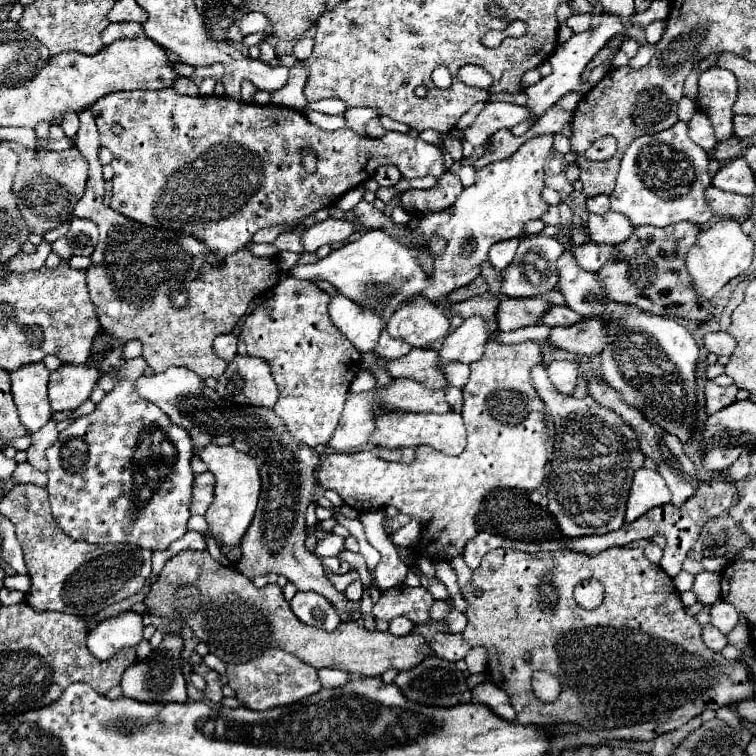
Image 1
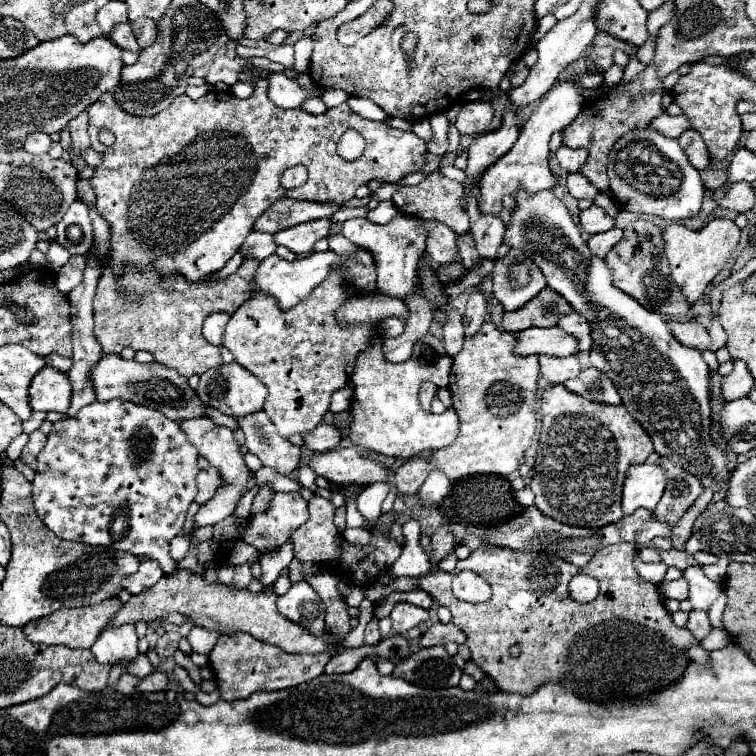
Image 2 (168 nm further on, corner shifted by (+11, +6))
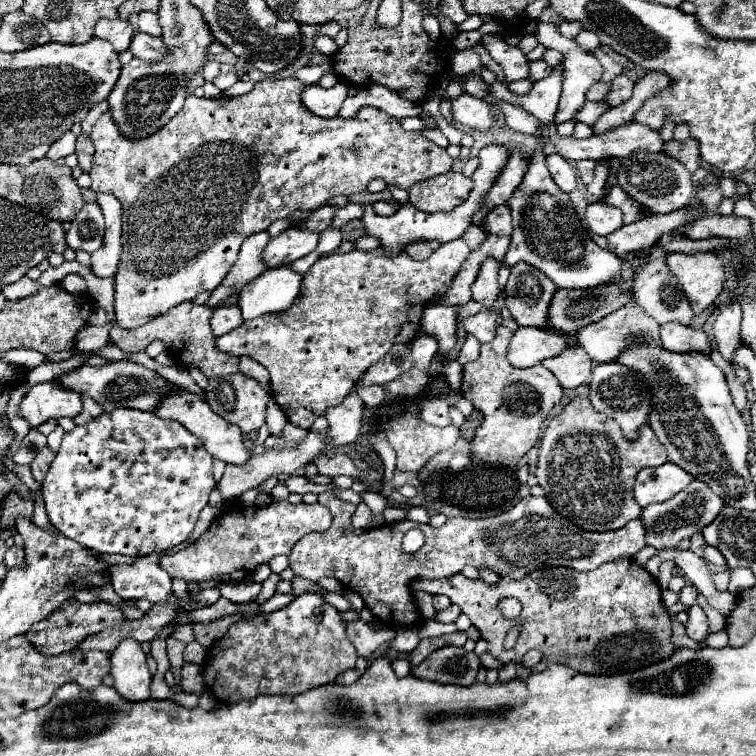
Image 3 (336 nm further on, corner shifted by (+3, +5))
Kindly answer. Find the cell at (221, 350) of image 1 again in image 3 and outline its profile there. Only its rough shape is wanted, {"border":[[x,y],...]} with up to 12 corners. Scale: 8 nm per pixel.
{"border":[[218,306],[210,318],[214,336],[242,324],[236,306]]}

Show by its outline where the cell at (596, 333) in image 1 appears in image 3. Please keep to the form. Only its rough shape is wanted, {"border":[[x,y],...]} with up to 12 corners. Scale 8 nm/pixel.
{"border":[[518,328],[508,362],[530,368],[566,350],[564,338],[540,328]]}

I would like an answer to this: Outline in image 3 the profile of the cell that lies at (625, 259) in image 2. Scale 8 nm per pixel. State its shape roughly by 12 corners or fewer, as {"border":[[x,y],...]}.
{"border":[[650,248],[634,276],[634,300],[658,324],[690,324],[694,312]]}

